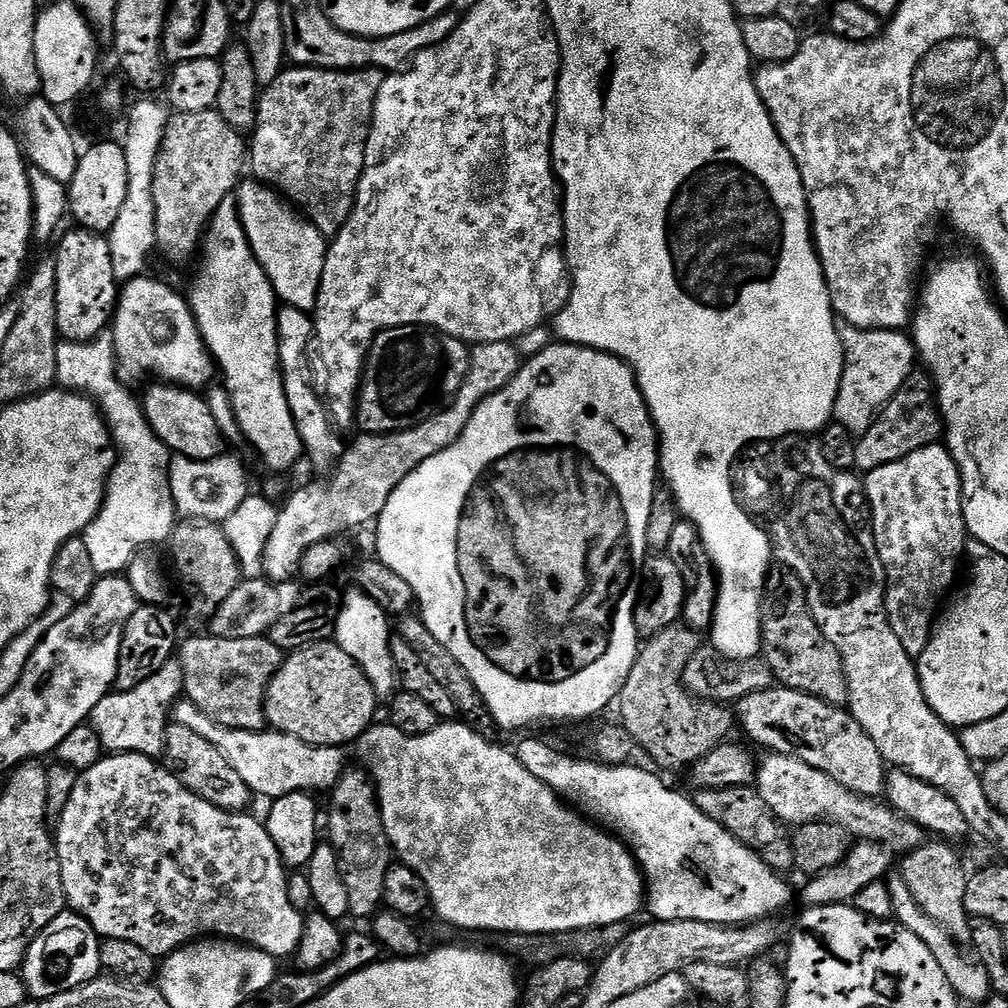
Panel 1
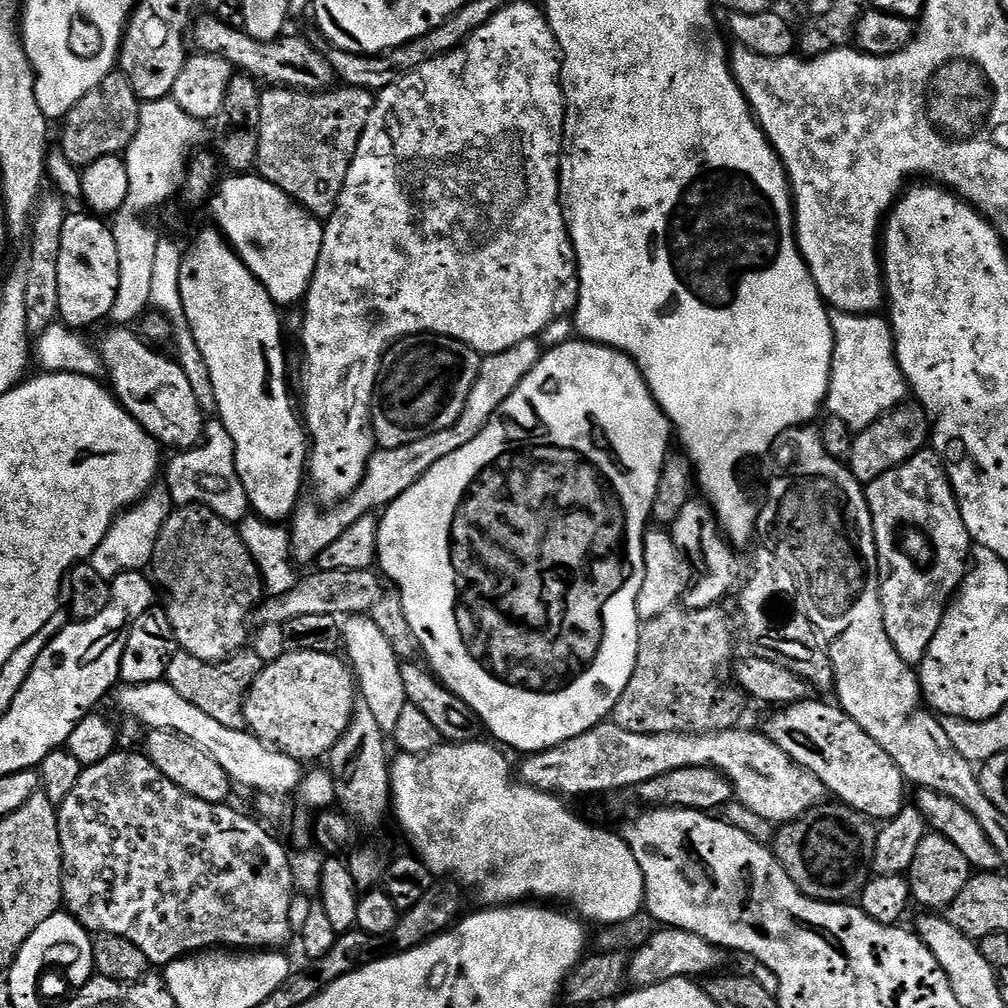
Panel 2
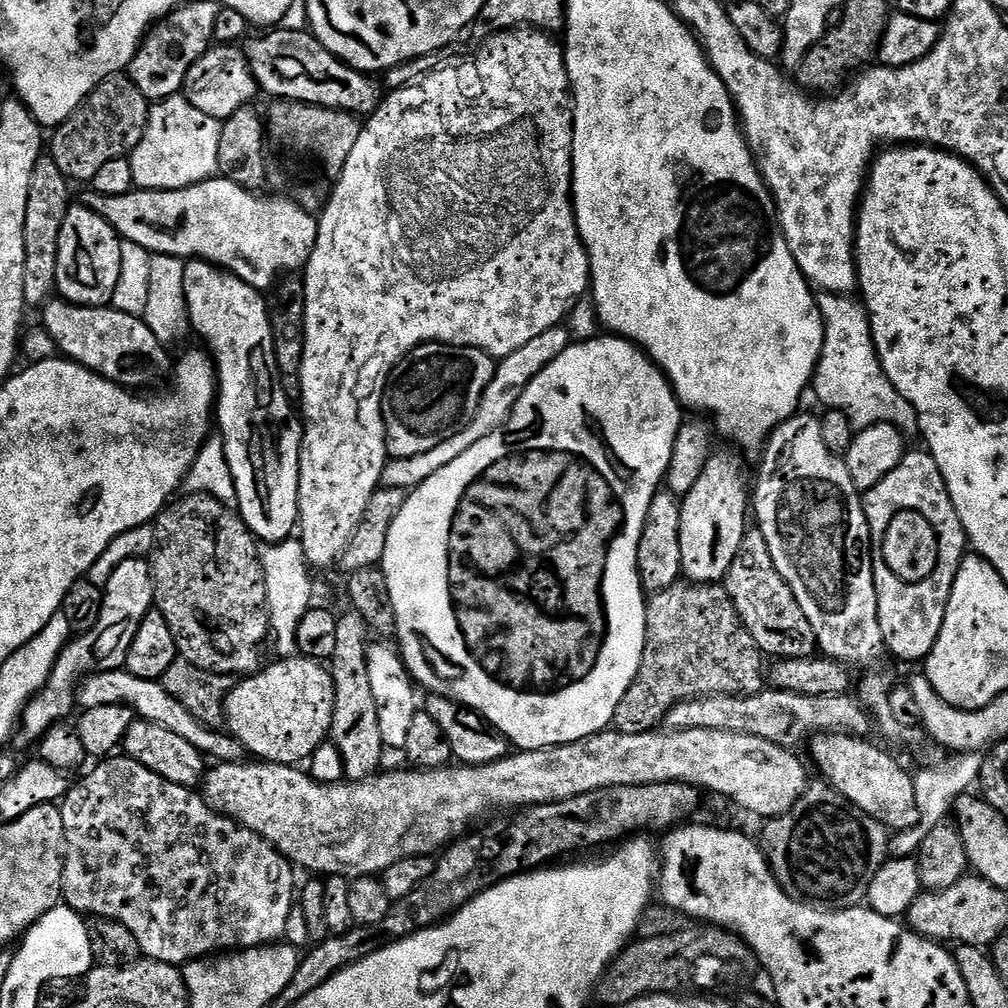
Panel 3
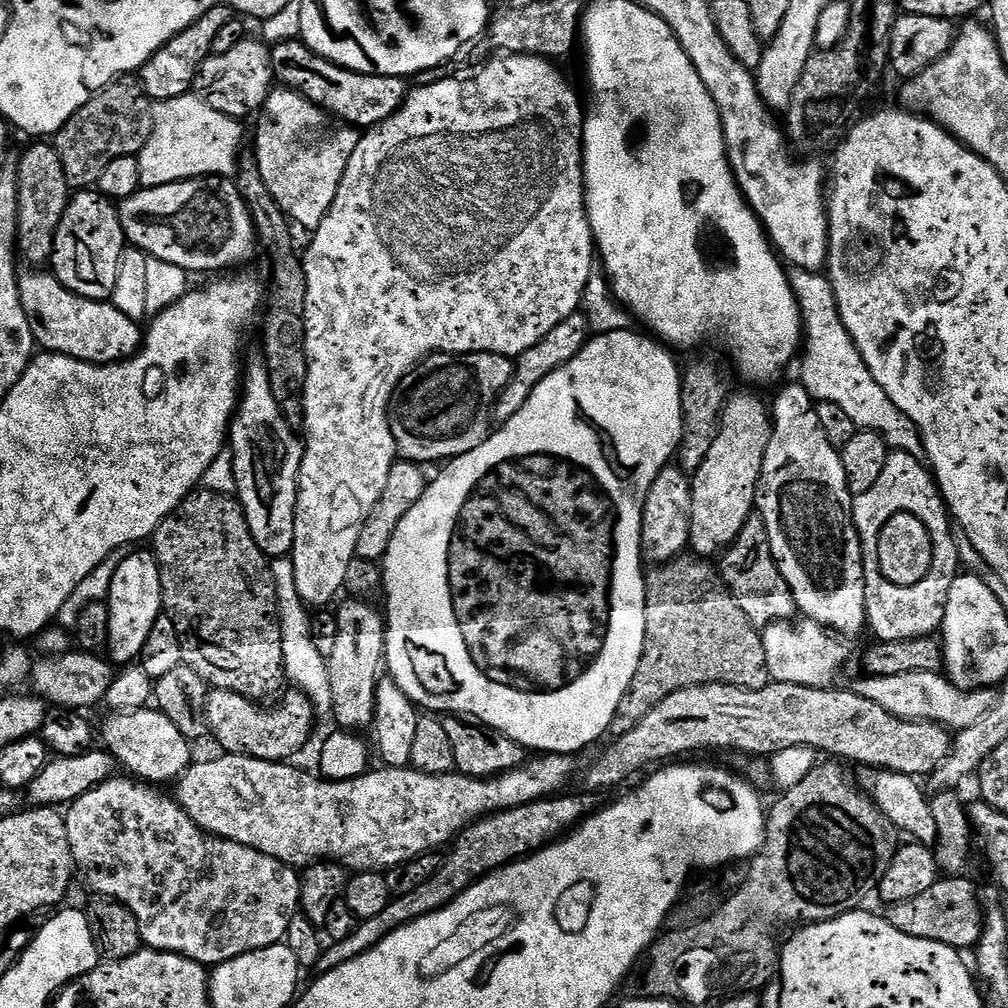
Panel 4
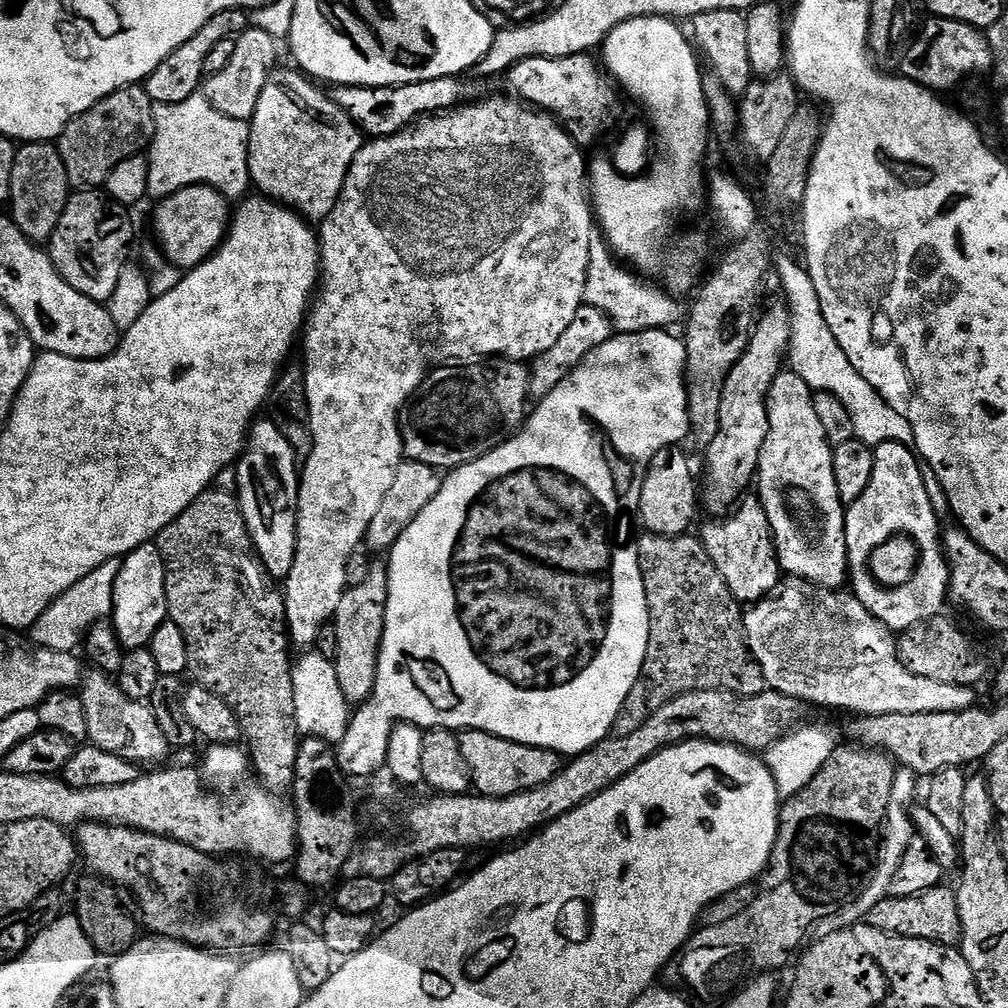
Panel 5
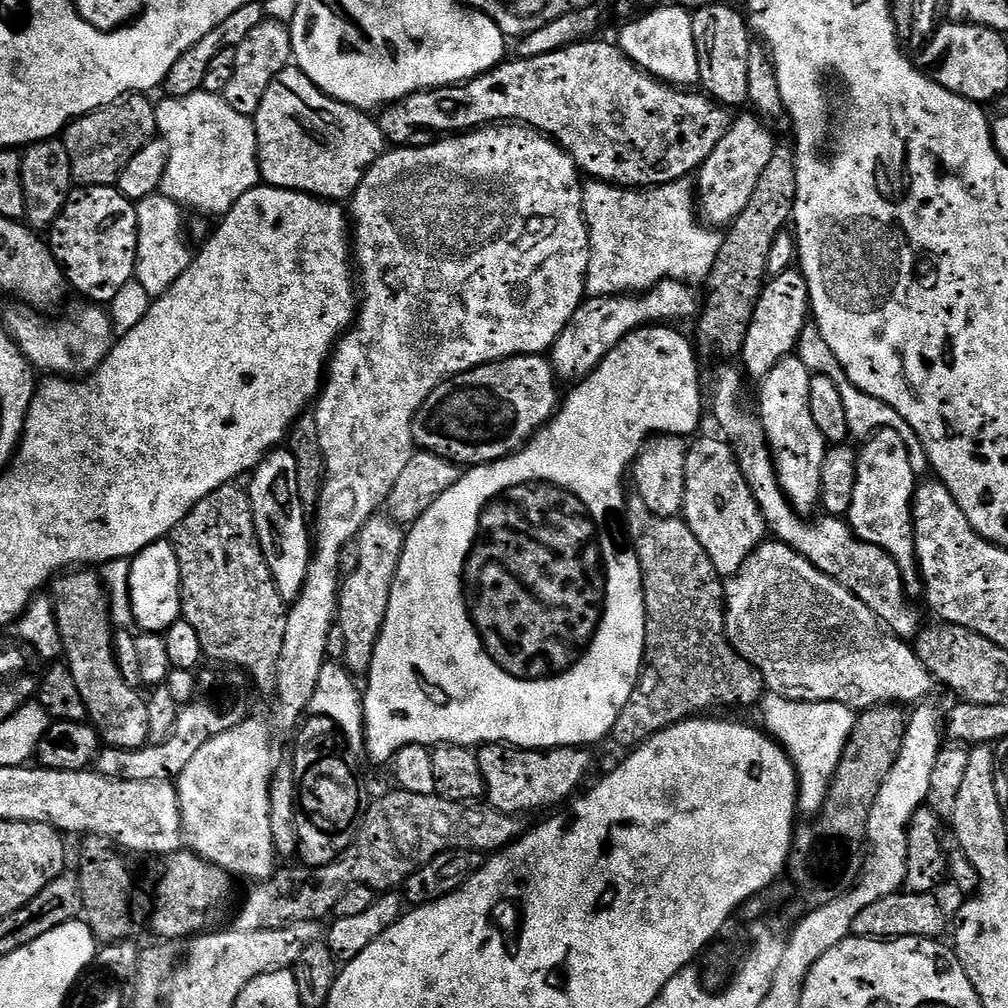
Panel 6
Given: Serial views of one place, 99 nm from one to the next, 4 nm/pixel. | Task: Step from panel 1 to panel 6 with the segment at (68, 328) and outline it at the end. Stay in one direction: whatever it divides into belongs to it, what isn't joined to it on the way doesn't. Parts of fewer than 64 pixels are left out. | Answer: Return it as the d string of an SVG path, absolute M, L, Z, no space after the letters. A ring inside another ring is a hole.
M116 186L97 188L77 187L69 196L62 214L58 214L50 229L50 247L60 267L64 269L67 283L81 292L81 297L101 306L111 305L114 294L134 279L136 251L138 250L138 214L136 204L126 199Z

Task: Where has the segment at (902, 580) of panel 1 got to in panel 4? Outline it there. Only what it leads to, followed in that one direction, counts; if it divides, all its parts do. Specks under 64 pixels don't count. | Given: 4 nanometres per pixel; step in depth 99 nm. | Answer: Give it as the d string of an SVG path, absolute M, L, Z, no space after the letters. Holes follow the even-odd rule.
M899 450L889 451L886 466L882 466L882 475L866 494L852 501L852 521L860 536L860 545L864 555L864 585L866 586L867 627L872 628L875 639L880 642L902 642L939 633L944 627L946 598L950 598L950 586L961 571L960 552L956 549L956 540L952 537L954 524L950 519L944 495L936 484L936 477L926 467L919 456L911 456ZM894 514L914 514L930 530L934 546L934 562L930 574L914 586L894 586L880 573L878 566L878 538L882 526L894 518Z

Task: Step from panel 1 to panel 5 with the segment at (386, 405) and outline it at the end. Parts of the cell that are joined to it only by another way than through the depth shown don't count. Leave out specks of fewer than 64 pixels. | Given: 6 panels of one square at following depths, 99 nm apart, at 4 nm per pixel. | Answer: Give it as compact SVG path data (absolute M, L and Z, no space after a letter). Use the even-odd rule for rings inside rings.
M484 358L479 362L433 368L400 414L400 437L404 439L405 457L413 464L425 464L437 470L460 468L482 458L523 428L530 412L529 386L529 365L519 360Z

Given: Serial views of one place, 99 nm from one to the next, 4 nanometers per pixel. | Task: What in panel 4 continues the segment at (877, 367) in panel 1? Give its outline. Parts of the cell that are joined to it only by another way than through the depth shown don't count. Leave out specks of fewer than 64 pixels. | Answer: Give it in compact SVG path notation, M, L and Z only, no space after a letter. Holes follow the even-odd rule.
M797 268L791 273L790 279L792 293L796 295L800 314L804 318L799 383L804 385L813 400L842 407L857 429L877 432L888 443L889 449L923 457L924 445L920 443L920 432L914 422L910 422L910 418L906 418L906 414L902 414L902 410L898 410L898 406L886 398L886 390L874 382L874 374L870 374L858 346L842 322L836 295L827 275Z

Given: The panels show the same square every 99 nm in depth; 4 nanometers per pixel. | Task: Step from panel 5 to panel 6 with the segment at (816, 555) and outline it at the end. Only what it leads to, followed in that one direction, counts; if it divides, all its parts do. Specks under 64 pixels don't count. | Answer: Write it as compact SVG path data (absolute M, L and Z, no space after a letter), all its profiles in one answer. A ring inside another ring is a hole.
M793 354L786 357L770 374L766 374L764 380L759 381L760 388L760 408L758 415L764 424L764 433L768 439L768 447L772 449L772 459L776 462L776 476L780 480L784 493L788 496L788 501L792 507L801 514L809 514L821 503L820 487L822 486L822 466L828 453L830 444L824 440L822 431L818 430L818 425L814 422L814 417L810 412L810 382L813 373L800 361L799 355Z

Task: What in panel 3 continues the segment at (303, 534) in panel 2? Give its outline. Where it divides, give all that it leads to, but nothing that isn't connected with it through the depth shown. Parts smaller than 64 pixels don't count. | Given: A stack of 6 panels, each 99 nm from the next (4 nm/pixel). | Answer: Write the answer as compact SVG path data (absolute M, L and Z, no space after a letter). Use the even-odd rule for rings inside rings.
M557 326L546 330L546 334L538 334L538 338L526 342L526 346L514 350L514 354L503 357L496 365L494 378L490 378L490 386L486 386L486 394L482 394L482 402L478 402L478 410L474 410L468 421L459 425L453 436L438 442L434 450L426 450L426 454L414 454L412 458L389 459L384 467L383 487L414 489L426 482L426 478L434 478L434 474L438 474L438 470L445 466L450 466L450 462L462 458L462 454L466 454L466 450L470 450L474 442L482 442L482 438L503 428L518 398L522 398L526 386L530 386L530 382L534 382L534 378L538 378L538 374L542 374L542 370L546 370L546 366L550 366L550 362L554 362L554 358L558 358L558 354L562 354L562 350L566 350L571 343L572 333L567 327Z

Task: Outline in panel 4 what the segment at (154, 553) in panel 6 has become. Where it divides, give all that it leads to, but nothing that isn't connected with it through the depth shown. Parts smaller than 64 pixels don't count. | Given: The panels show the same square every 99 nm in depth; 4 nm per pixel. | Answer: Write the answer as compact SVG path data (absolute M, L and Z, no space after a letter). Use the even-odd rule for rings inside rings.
M140 550L129 551L126 562L118 566L106 601L110 610L106 652L111 663L116 666L127 665L139 657L142 646L146 646L146 638L150 635L150 630L154 627L156 619L161 616L164 607L160 563L151 551L136 551Z

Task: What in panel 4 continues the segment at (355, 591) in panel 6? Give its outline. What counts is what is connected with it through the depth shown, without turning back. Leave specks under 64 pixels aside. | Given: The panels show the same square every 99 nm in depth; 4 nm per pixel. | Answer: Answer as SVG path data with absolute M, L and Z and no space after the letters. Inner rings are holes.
M348 598L341 608L335 609L338 618L338 643L334 654L326 659L330 670L330 692L332 694L331 715L341 729L371 729L376 719L376 691L386 668L384 647L386 646L386 620L376 608L363 604L363 599Z

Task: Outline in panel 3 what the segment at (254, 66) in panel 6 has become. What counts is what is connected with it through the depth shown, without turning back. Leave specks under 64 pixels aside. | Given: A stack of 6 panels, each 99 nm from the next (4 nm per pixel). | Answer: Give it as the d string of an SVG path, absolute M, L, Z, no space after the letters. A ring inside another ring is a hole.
M213 46L206 54L202 54L202 58L198 58L198 62L194 62L194 66L190 66L190 74L186 74L182 95L190 102L190 106L222 122L230 118L234 110L253 103L252 99L258 96L258 85L248 65L248 59L239 47Z

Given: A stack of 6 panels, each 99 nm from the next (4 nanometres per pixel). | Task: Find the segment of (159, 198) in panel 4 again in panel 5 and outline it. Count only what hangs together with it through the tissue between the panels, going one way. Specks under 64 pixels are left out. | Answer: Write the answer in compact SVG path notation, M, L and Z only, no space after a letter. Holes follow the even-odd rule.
M185 185L173 192L156 212L157 243L171 265L191 270L213 255L226 237L230 206L223 193L208 185Z

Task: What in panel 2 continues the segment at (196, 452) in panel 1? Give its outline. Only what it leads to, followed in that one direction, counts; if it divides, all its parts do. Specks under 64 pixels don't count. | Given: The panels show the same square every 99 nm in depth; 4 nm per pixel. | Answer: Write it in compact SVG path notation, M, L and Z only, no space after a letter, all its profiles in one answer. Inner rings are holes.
M110 329L98 343L100 360L104 363L104 372L109 380L107 383L120 405L165 449L195 448L206 432L206 414L199 408L182 366L171 355L163 356L152 348L155 347L139 331Z

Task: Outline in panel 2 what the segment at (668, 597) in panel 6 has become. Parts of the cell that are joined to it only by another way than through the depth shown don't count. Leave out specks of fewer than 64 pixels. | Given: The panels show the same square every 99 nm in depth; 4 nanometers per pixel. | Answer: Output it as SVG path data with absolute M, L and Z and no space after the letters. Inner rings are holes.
M677 606L666 614L658 614L658 618L647 621L641 627L638 642L638 658L634 662L634 674L630 674L630 682L626 682L626 690L622 690L622 698L612 708L611 723L622 726L622 730L630 730L634 734L666 734L667 732L725 732L741 723L744 711L750 705L739 686L729 682L724 685L720 681L720 667L731 661L732 656L732 624L723 612L723 607L690 608Z

